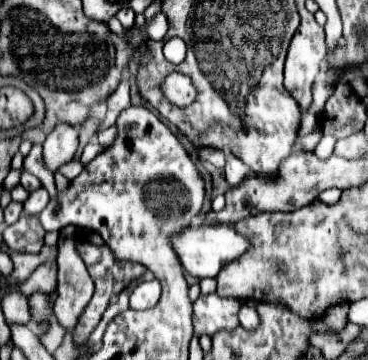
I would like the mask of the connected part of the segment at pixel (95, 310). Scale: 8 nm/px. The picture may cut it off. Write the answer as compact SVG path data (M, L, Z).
M83 237L81 243L79 243L79 253L81 253L81 257L83 257L83 261L85 261L87 269L89 269L91 279L95 281L95 293L93 293L93 297L91 297L91 303L89 303L89 307L81 313L79 323L77 323L77 327L75 327L75 343L85 343L87 337L89 337L89 333L97 327L97 323L99 323L103 311L107 309L111 297L117 295L121 289L125 289L133 279L139 279L139 277L145 273L145 267L143 267L141 263L135 263L135 261L117 259L115 253L113 253L107 245L101 245L101 247L91 245L85 237Z

